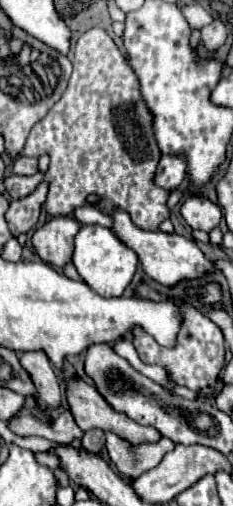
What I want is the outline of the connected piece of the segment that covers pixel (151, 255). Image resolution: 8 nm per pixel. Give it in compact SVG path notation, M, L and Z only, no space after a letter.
M115 210L113 220L115 220L113 232L119 236L119 240L123 240L139 256L139 262L141 262L145 274L149 278L161 282L163 286L173 288L181 280L195 280L195 278L203 278L207 274L213 274L211 260L207 260L203 256L203 252L197 248L197 244L193 240L183 238L179 234L165 234L165 232L147 232L147 230L141 230L141 228L133 226L131 218L123 210Z

